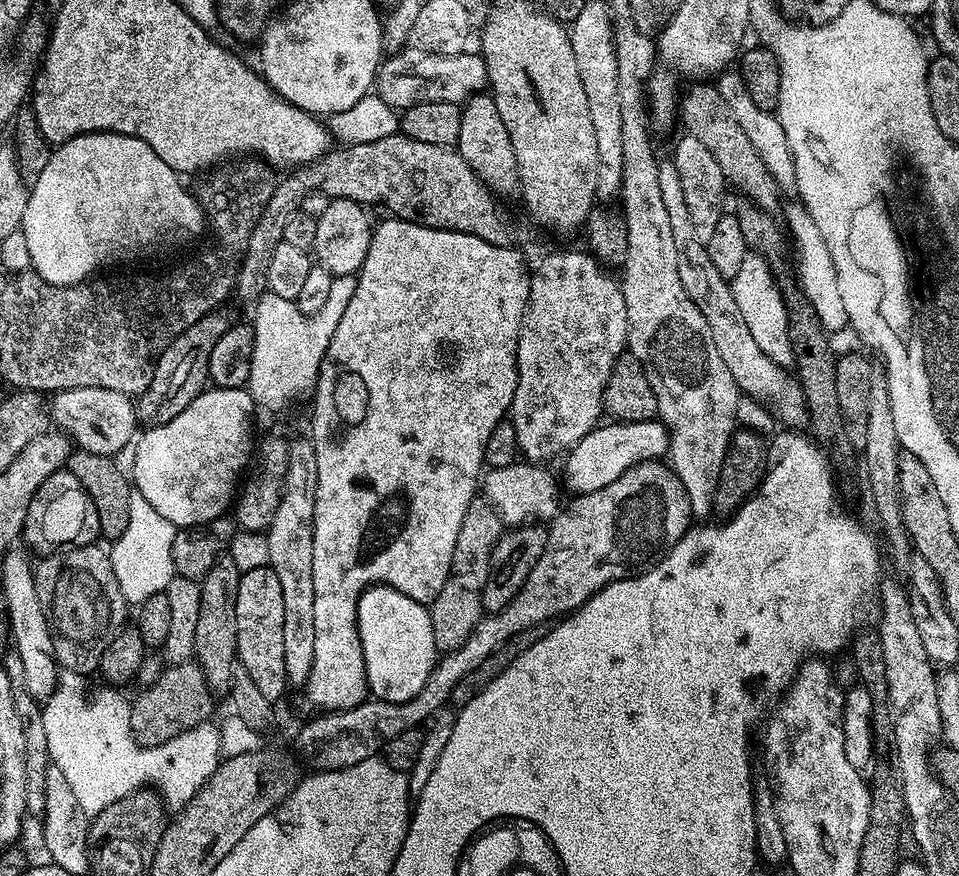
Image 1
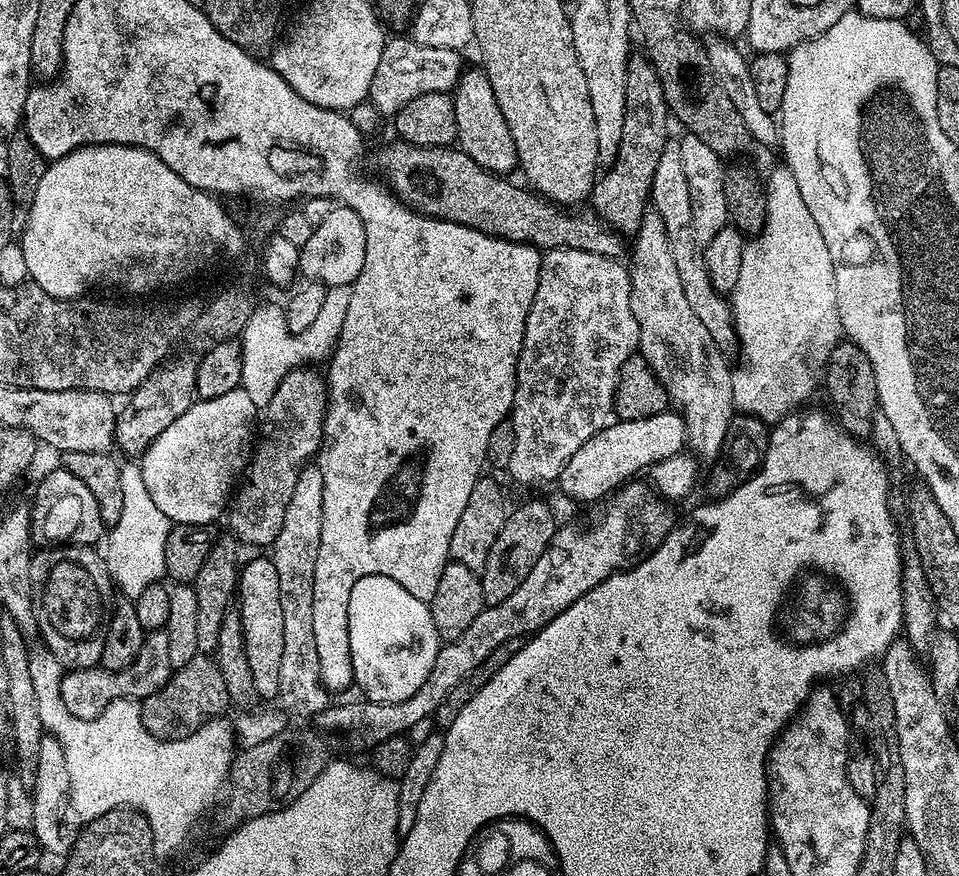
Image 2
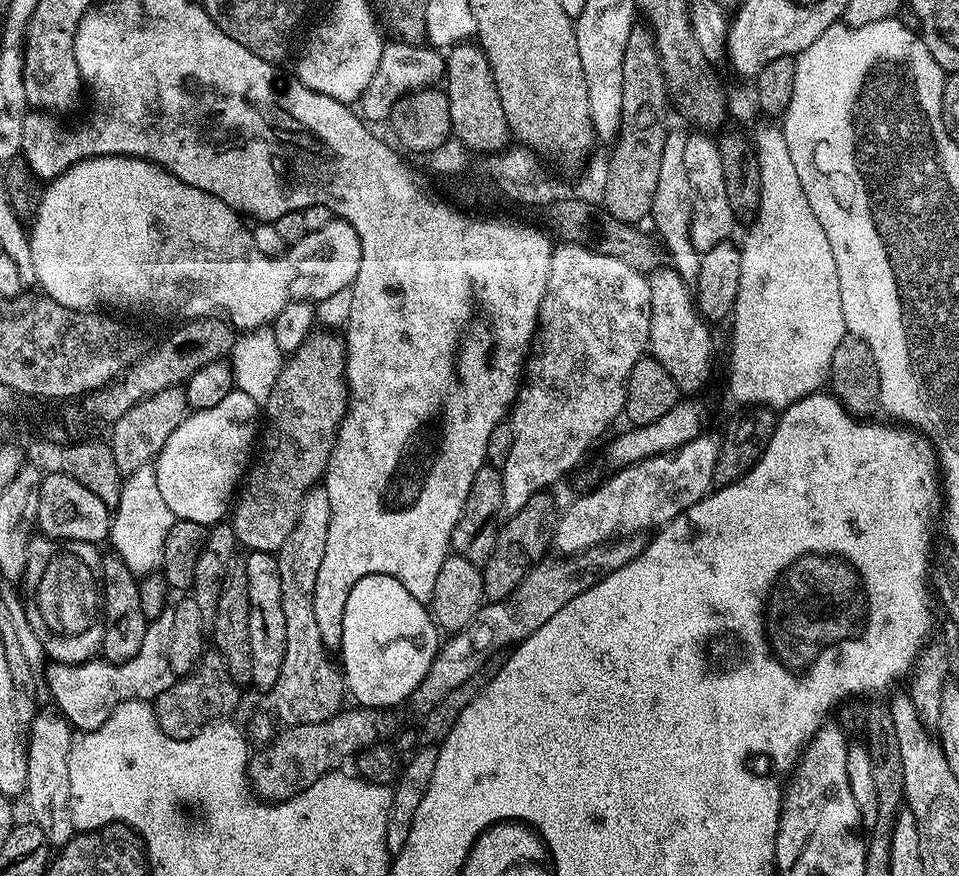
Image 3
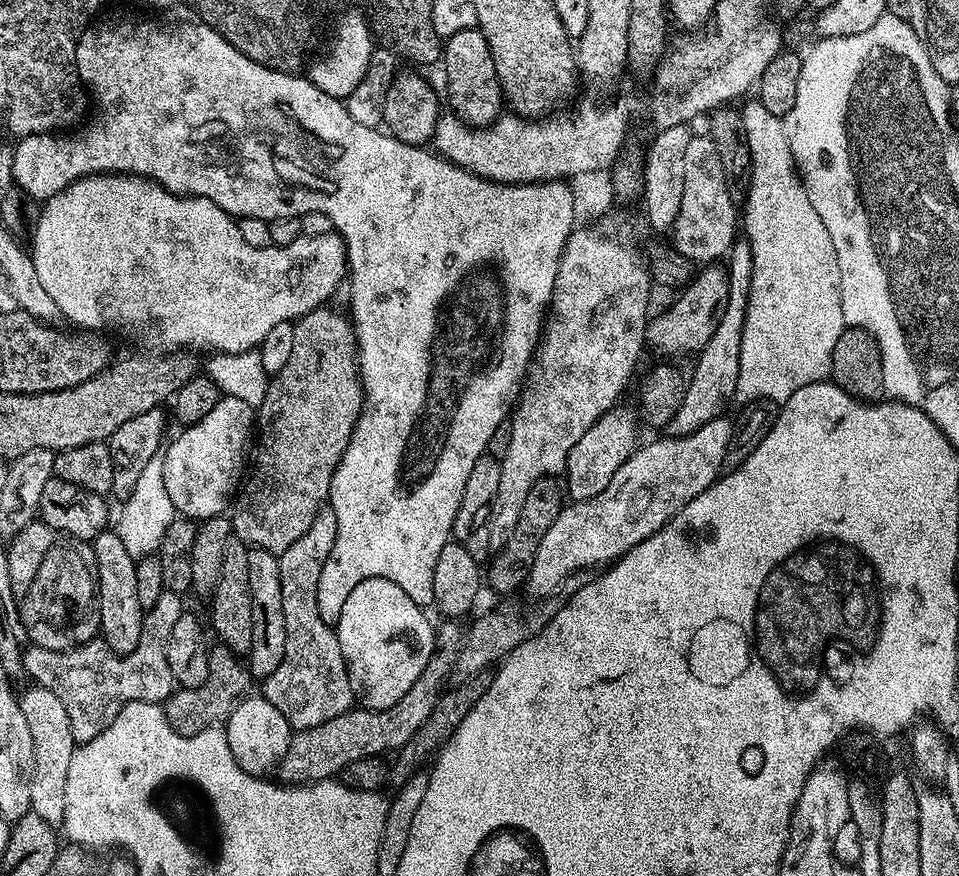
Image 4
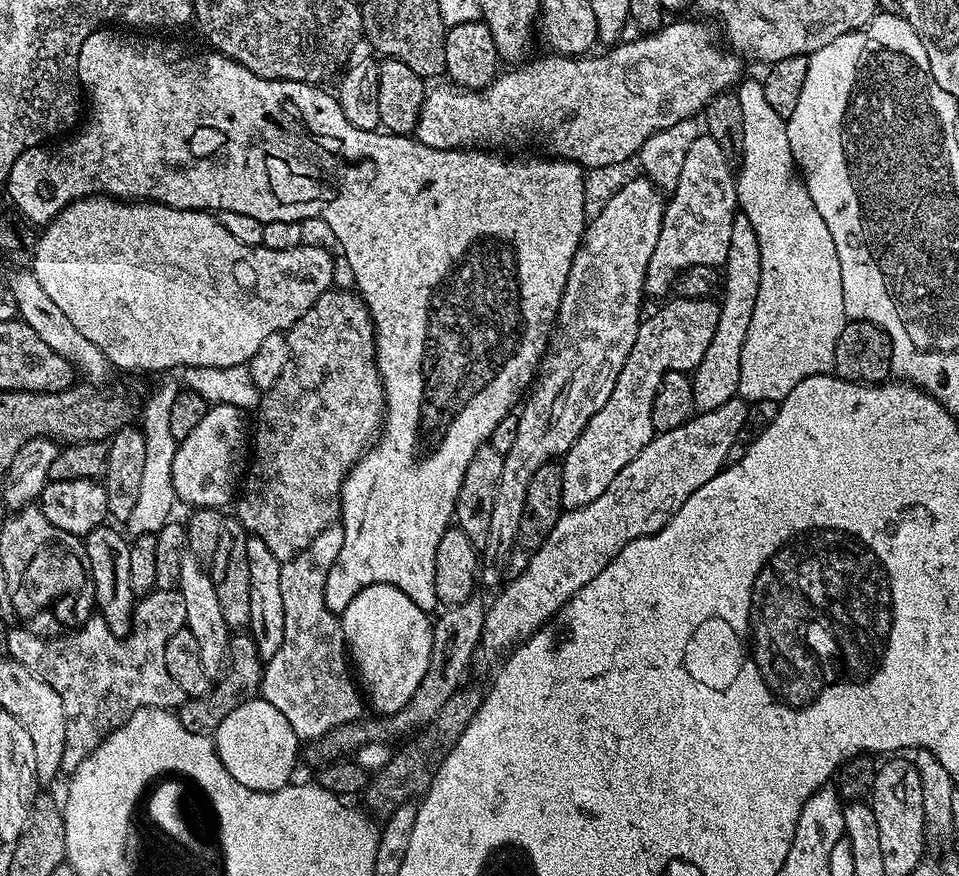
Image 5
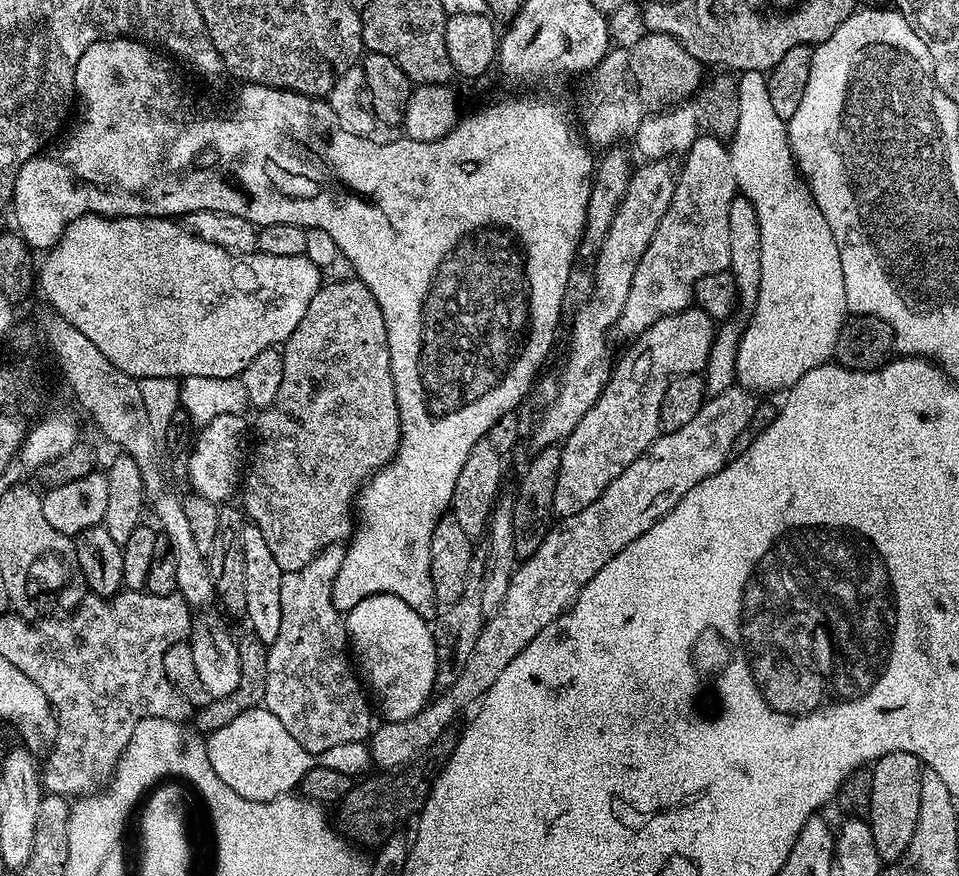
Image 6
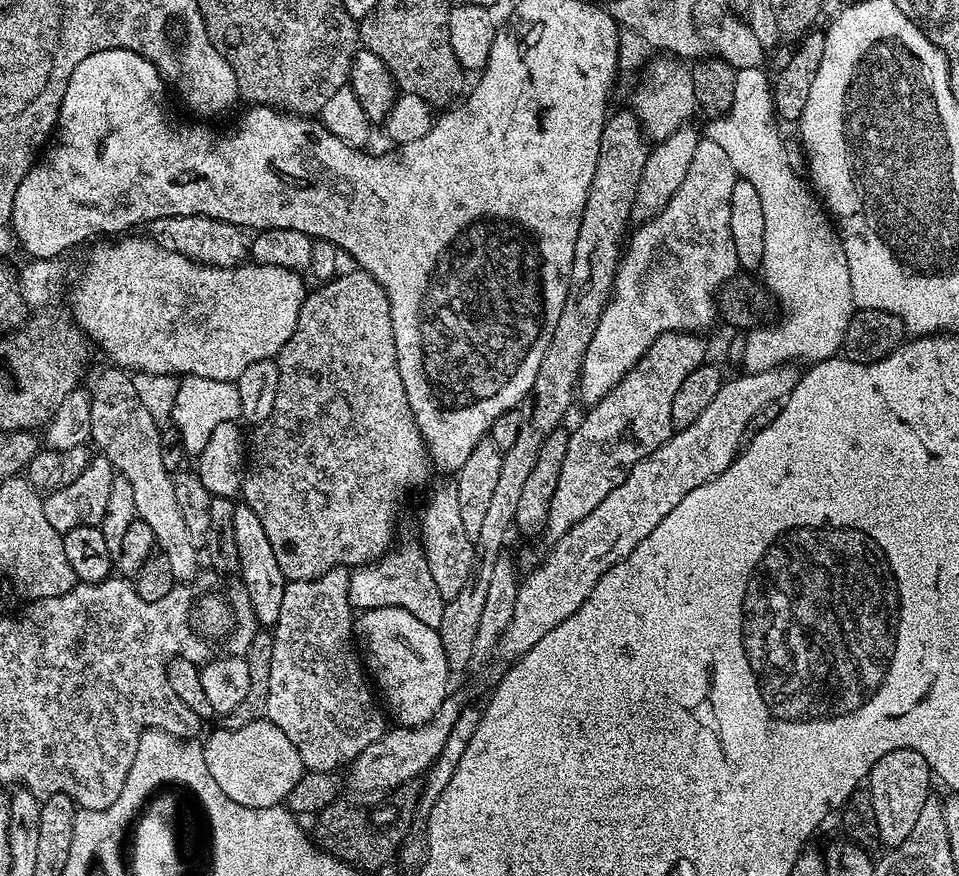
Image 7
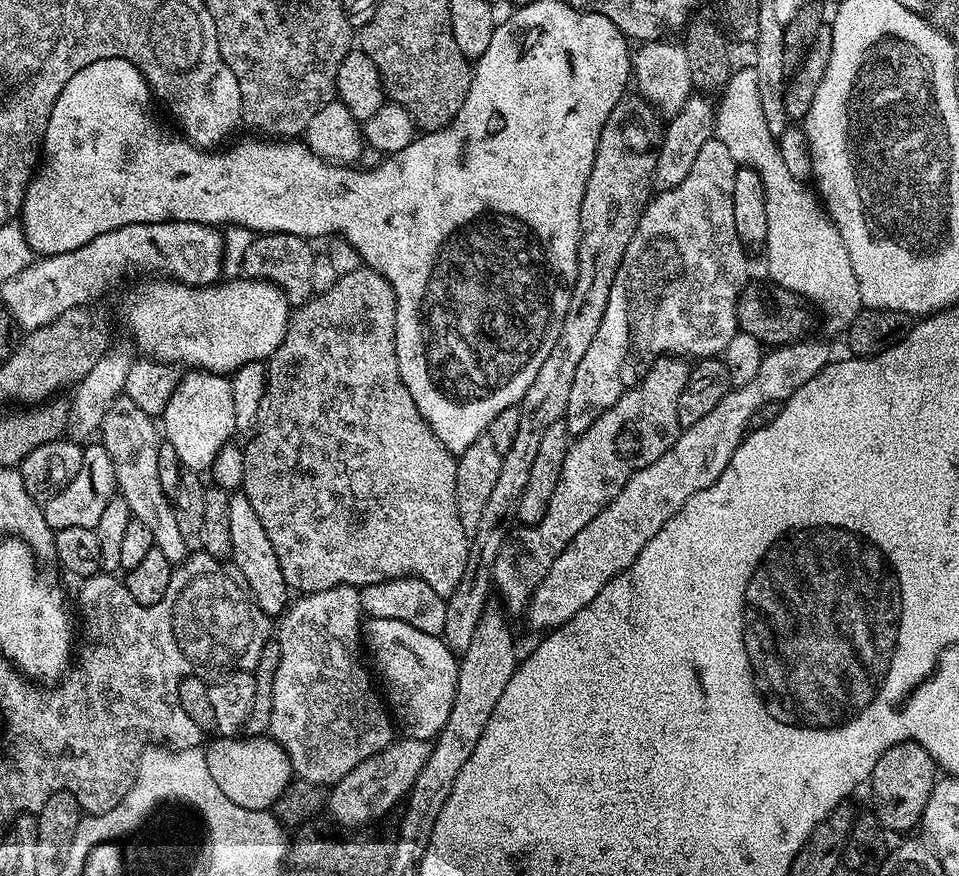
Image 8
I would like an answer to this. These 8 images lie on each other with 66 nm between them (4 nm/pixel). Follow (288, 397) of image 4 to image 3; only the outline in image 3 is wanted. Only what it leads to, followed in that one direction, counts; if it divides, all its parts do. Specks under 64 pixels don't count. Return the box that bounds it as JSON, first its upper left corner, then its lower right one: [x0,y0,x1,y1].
[230,330,347,554]

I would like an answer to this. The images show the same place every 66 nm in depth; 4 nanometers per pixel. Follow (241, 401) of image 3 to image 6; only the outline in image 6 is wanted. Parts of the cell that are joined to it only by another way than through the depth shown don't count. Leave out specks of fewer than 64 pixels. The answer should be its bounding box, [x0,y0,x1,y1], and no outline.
[187,414,250,505]

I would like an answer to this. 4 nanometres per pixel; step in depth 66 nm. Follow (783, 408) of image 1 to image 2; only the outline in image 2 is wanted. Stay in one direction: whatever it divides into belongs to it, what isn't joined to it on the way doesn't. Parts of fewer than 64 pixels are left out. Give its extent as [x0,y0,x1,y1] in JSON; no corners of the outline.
[650,139,738,349]

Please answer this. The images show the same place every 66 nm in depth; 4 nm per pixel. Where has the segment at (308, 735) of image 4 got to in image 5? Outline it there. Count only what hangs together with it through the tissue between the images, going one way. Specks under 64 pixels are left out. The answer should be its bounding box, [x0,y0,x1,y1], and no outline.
[310,598,486,762]

